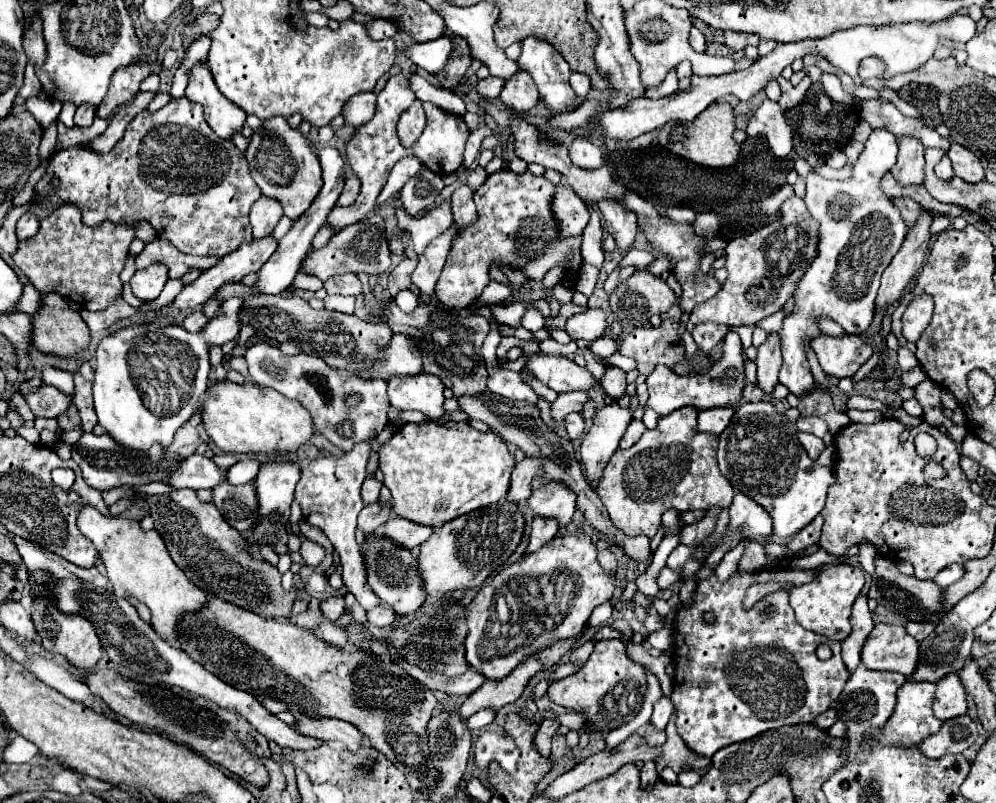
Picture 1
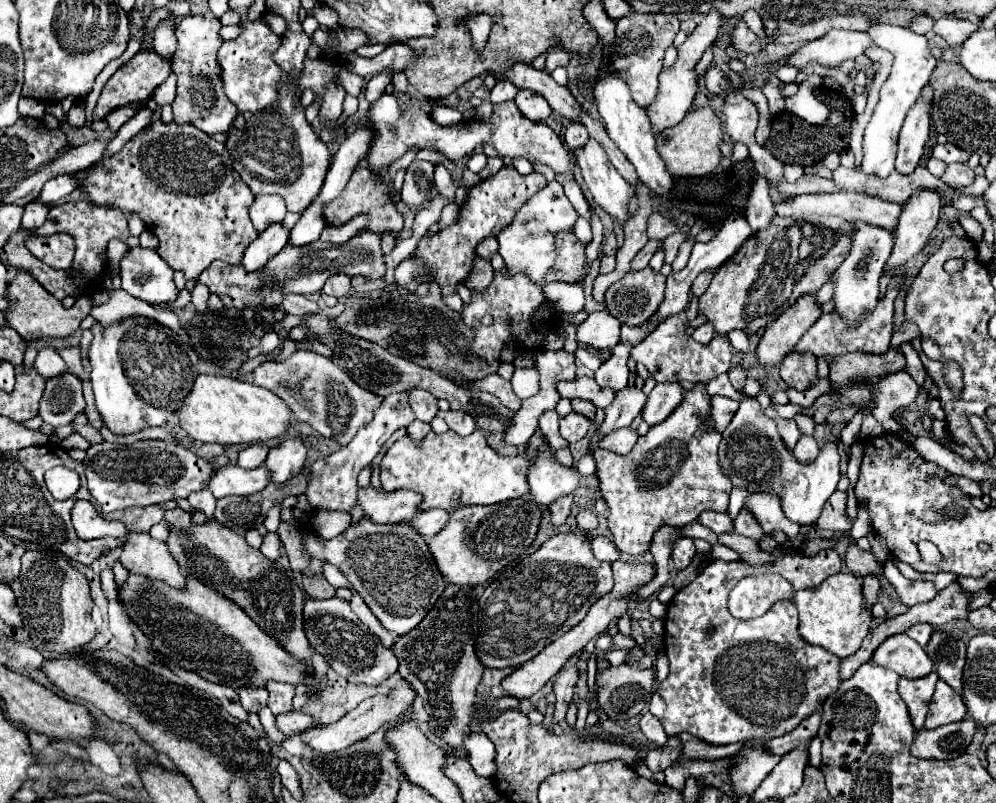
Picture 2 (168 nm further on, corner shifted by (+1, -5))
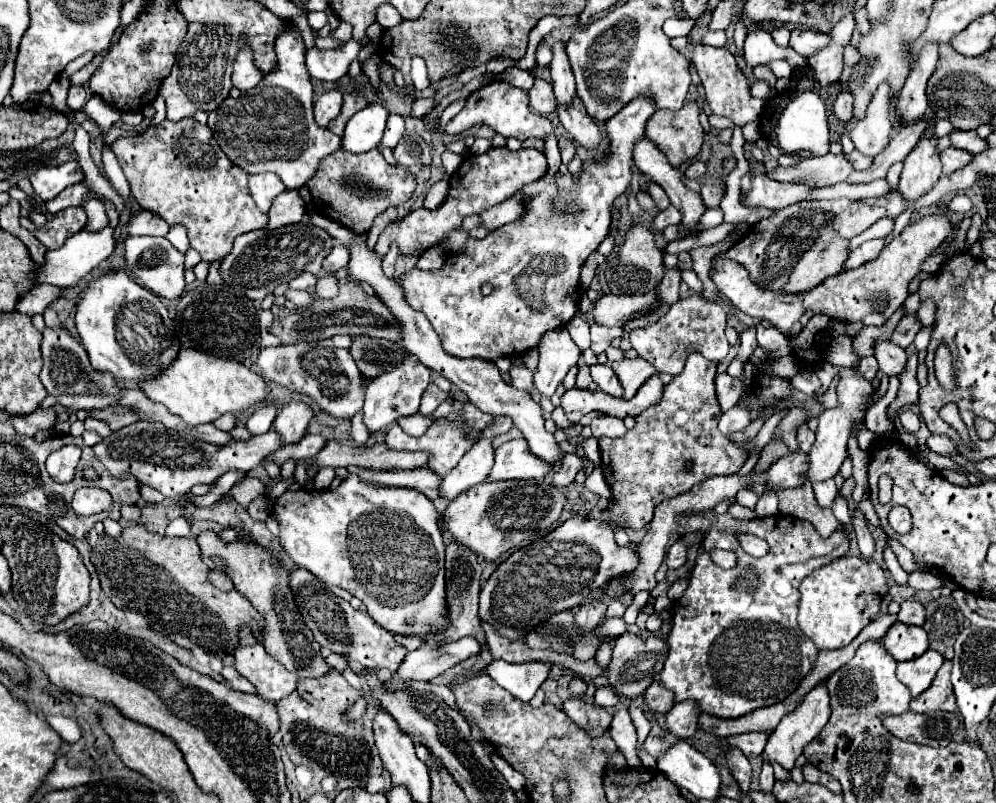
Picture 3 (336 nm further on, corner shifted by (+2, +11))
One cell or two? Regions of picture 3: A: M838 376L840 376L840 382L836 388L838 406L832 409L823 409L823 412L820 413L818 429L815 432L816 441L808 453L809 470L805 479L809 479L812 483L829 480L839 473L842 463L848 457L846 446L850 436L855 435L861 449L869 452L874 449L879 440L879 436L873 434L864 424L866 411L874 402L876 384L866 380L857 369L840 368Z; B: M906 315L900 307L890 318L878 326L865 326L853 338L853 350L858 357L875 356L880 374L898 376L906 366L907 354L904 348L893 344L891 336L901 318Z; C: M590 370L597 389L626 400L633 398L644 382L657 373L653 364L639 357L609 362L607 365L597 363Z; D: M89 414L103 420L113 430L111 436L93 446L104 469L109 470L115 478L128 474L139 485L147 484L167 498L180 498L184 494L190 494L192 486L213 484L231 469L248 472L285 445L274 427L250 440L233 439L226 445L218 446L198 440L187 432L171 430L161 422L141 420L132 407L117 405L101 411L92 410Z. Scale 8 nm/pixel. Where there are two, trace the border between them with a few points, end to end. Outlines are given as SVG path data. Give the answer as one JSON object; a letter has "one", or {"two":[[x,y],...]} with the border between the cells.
{"A":"one","B":{"two":[[890,339],[880,340],[873,347],[873,355]]},"C":{"two":[[608,363],[620,382],[623,396]]},"D":{"two":[[140,418],[126,425],[113,431]]}}

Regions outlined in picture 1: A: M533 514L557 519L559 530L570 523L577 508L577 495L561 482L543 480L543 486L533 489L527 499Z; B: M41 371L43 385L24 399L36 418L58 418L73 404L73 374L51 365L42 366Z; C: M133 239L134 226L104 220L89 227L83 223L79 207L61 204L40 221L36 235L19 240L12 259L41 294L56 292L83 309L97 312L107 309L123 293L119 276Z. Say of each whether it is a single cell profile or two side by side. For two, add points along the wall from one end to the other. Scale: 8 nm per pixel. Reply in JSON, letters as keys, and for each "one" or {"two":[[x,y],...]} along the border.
{"A":"one","B":{"two":[[43,384],[53,385],[72,396]]},"C":"one"}

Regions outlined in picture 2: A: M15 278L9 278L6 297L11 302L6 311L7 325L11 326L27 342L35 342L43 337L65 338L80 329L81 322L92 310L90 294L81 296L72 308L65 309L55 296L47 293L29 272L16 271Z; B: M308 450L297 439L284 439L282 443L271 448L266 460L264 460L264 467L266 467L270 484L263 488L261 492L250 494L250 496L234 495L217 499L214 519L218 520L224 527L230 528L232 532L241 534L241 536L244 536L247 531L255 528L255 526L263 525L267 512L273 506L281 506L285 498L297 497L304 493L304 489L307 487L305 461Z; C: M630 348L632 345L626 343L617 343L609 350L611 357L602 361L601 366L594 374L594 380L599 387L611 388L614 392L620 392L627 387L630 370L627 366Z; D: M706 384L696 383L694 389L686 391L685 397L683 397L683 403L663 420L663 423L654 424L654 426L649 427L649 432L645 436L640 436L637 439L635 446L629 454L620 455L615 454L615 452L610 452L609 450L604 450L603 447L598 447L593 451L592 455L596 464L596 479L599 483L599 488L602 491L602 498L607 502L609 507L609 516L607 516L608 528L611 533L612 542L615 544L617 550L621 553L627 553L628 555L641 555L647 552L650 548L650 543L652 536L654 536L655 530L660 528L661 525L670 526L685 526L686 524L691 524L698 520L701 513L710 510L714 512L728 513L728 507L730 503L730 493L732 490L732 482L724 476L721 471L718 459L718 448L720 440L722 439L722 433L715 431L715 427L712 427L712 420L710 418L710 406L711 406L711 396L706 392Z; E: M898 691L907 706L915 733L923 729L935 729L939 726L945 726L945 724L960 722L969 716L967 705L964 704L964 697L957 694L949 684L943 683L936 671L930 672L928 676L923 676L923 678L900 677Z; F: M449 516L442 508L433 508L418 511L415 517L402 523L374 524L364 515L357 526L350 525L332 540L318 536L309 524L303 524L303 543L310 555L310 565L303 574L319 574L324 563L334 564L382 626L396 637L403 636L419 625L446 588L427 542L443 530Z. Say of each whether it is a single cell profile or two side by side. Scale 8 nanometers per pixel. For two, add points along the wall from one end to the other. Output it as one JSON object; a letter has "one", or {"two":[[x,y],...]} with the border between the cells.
{"A":"one","B":{"two":[[304,471],[302,470],[285,483],[270,483]]},"C":"one","D":"one","E":{"two":[[940,679],[935,684],[928,704],[923,724],[924,728]]},"F":{"two":[[402,523],[406,523],[426,542]]}}

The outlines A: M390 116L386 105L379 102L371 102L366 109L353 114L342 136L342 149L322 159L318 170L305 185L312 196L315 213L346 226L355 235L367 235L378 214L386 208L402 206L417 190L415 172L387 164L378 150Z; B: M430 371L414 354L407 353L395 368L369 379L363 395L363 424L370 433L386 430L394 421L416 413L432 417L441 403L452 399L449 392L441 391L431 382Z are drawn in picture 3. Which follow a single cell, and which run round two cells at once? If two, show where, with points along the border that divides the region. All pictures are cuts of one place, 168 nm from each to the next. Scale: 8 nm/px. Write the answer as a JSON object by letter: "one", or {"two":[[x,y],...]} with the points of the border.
{"A":{"two":[[377,147],[371,147],[357,153],[342,149]]},"B":{"two":[[431,382],[421,393],[418,407],[419,412]]}}

